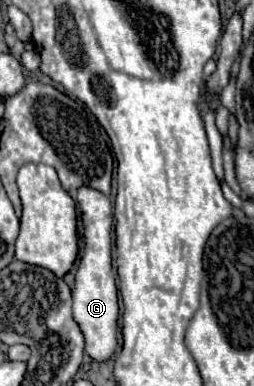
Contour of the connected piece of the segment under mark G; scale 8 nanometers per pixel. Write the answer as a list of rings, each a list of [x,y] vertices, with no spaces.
[[[81,186],[77,190],[77,204],[83,224],[83,250],[73,284],[73,318],[85,336],[85,352],[95,360],[107,360],[117,348],[117,288],[111,266],[111,228],[113,206],[105,194],[95,188]]]

